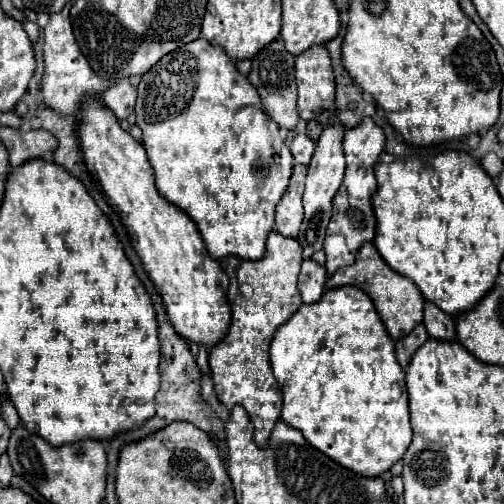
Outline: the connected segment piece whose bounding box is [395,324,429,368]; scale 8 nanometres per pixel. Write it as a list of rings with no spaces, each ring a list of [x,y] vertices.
[[[419,324],[419,326],[409,334],[409,336],[397,340],[397,342],[395,342],[397,362],[399,362],[403,368],[407,368],[409,362],[411,362],[411,356],[413,356],[413,354],[423,346],[423,342],[425,342],[427,338],[429,338],[429,334],[427,334],[425,326]]]

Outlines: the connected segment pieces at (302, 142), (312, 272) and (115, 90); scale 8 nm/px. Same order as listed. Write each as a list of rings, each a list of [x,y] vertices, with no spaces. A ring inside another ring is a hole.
[[[297,134],[291,142],[291,154],[293,154],[295,164],[309,166],[313,150],[315,150],[315,142],[307,134]]]
[[[305,260],[301,274],[299,274],[299,290],[303,296],[305,304],[317,302],[323,296],[325,290],[325,280],[327,280],[327,272],[323,266],[319,266],[315,260]]]
[[[117,80],[111,88],[103,94],[103,104],[109,108],[119,120],[127,118],[135,108],[137,88],[131,84],[131,80]]]

